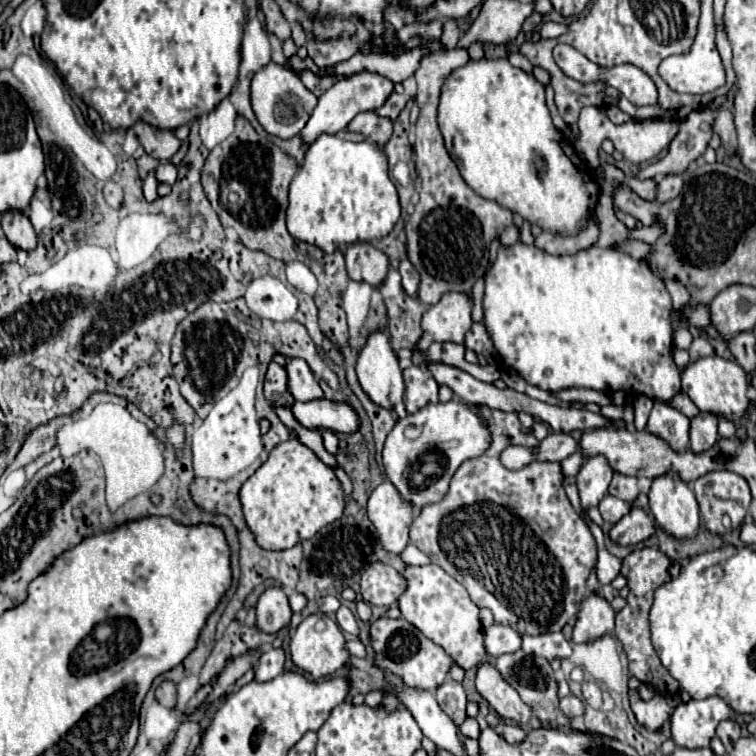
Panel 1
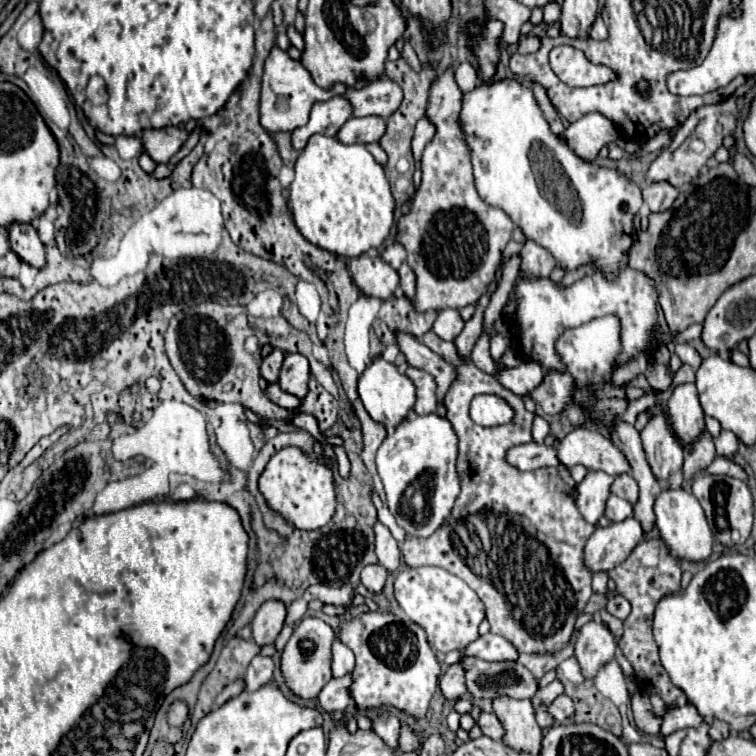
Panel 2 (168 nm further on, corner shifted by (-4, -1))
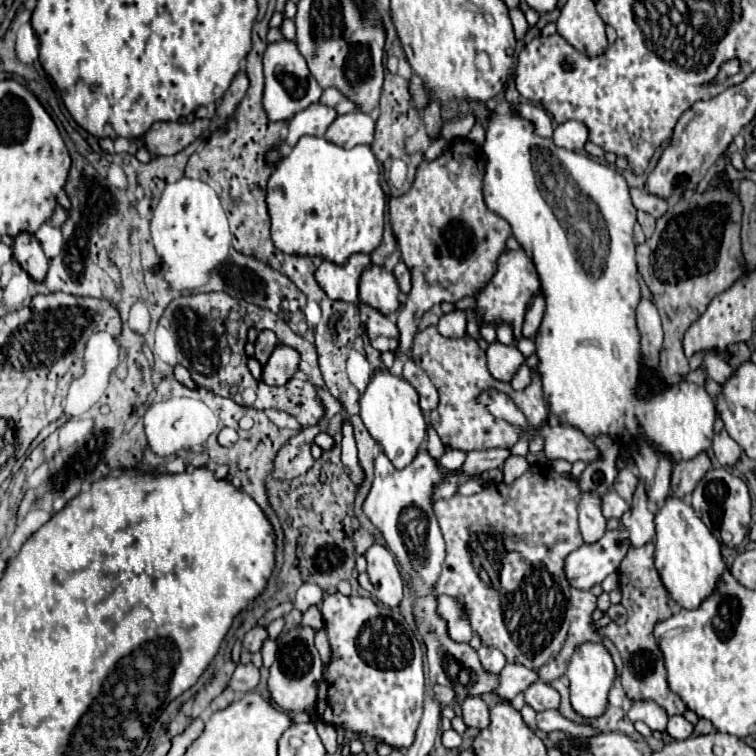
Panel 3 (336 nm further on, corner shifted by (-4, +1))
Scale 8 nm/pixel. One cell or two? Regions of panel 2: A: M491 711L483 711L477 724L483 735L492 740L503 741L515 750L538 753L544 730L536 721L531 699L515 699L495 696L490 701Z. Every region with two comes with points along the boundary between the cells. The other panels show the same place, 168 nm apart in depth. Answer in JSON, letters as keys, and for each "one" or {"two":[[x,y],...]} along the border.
{"A":{"two":[[491,710],[503,726],[503,740]]}}

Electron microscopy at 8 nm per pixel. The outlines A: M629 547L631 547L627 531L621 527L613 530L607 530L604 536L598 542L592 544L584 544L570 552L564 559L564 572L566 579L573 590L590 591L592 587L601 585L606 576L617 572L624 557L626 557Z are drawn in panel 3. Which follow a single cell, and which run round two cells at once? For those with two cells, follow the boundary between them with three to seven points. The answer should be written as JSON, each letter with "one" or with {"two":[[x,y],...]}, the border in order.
{"A":"one"}

